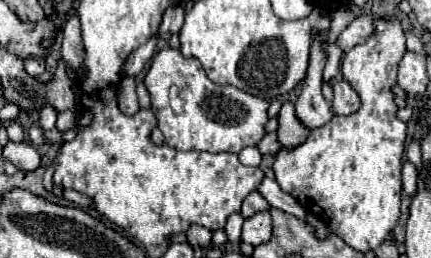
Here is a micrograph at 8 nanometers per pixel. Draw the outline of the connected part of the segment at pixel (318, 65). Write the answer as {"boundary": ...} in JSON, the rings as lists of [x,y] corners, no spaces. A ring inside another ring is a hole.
{"boundary":[[[313,42],[311,44],[311,58],[309,58],[307,76],[303,80],[299,100],[295,102],[295,114],[301,120],[301,124],[309,130],[321,128],[333,118],[331,106],[325,102],[325,98],[321,94],[323,66],[325,66],[325,56],[323,56],[319,44]]]}

